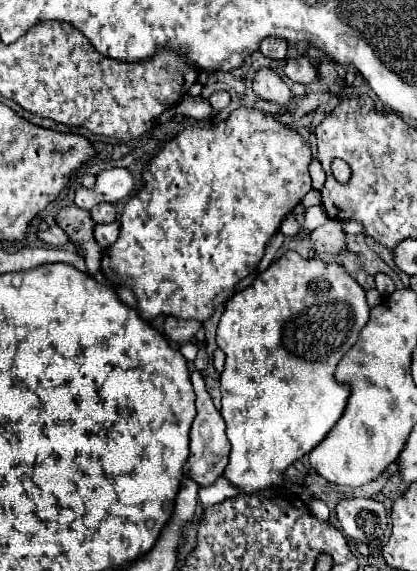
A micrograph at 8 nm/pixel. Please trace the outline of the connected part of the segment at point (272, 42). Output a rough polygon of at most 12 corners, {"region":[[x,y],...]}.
{"region":[[277,37],[261,41],[261,53],[269,59],[285,59],[289,43]]}

